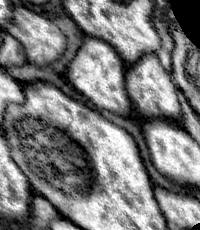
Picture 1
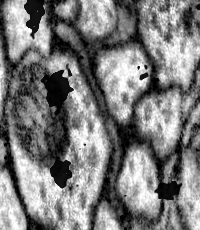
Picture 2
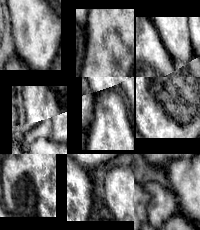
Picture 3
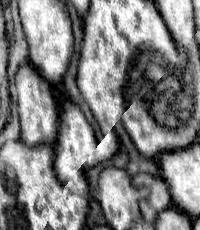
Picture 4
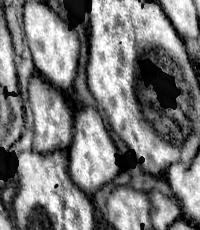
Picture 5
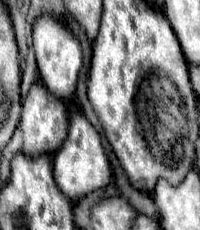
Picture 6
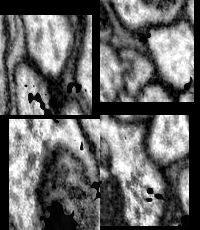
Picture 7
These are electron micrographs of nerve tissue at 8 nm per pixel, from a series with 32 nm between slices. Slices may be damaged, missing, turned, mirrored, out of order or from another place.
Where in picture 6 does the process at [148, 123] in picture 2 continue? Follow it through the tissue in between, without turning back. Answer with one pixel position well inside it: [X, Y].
[45, 125]

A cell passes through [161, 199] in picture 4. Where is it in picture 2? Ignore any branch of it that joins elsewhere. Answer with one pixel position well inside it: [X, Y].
[66, 8]

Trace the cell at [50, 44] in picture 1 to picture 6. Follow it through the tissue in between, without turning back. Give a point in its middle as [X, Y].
[109, 217]

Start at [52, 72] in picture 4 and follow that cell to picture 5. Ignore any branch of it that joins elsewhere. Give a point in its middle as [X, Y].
[54, 45]

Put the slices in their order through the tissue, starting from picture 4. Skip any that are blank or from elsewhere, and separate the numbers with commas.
4, 7, 3, 5, 1, 6, 2

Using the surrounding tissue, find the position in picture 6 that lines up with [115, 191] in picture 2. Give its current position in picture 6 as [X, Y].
[81, 50]

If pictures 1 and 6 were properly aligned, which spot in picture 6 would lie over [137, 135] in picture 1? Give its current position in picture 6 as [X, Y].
[81, 88]

